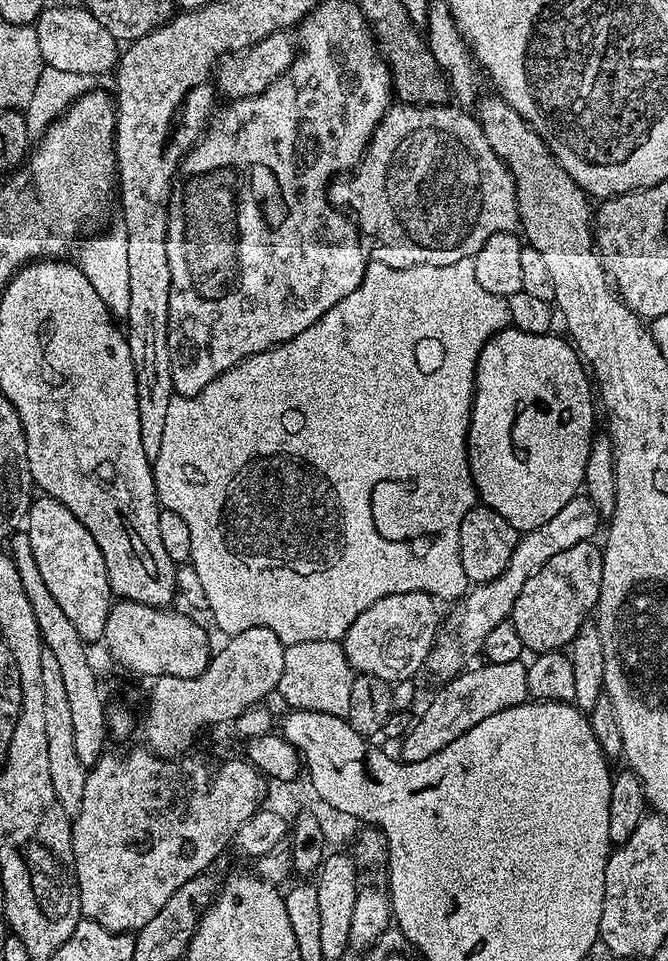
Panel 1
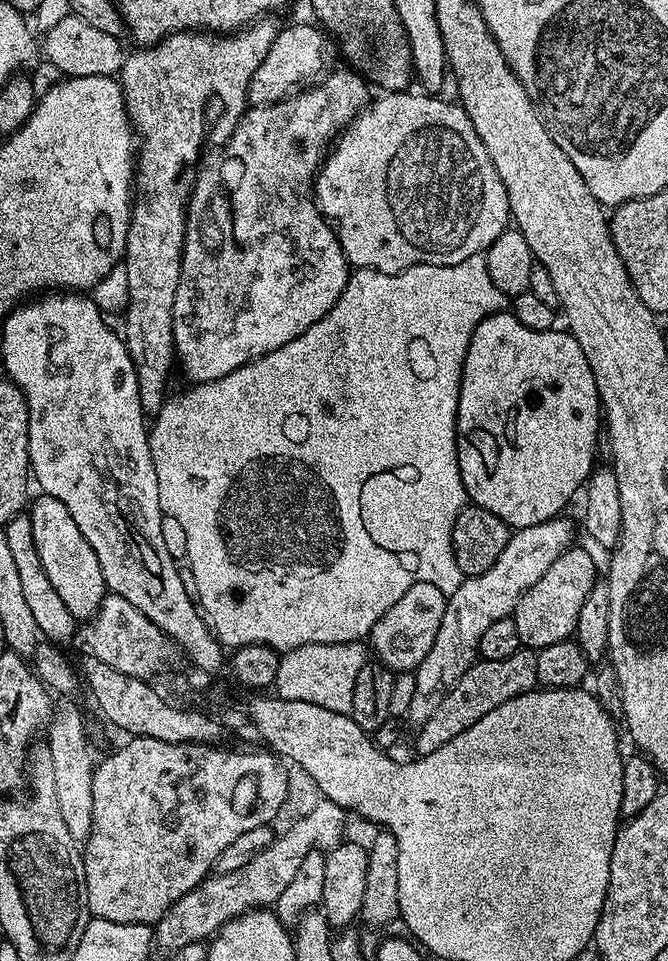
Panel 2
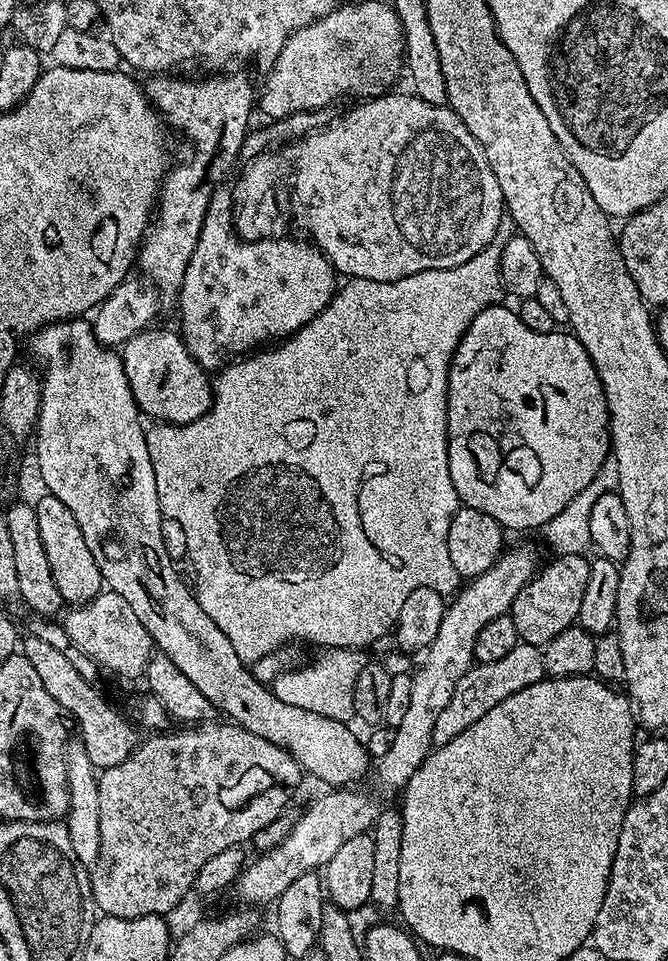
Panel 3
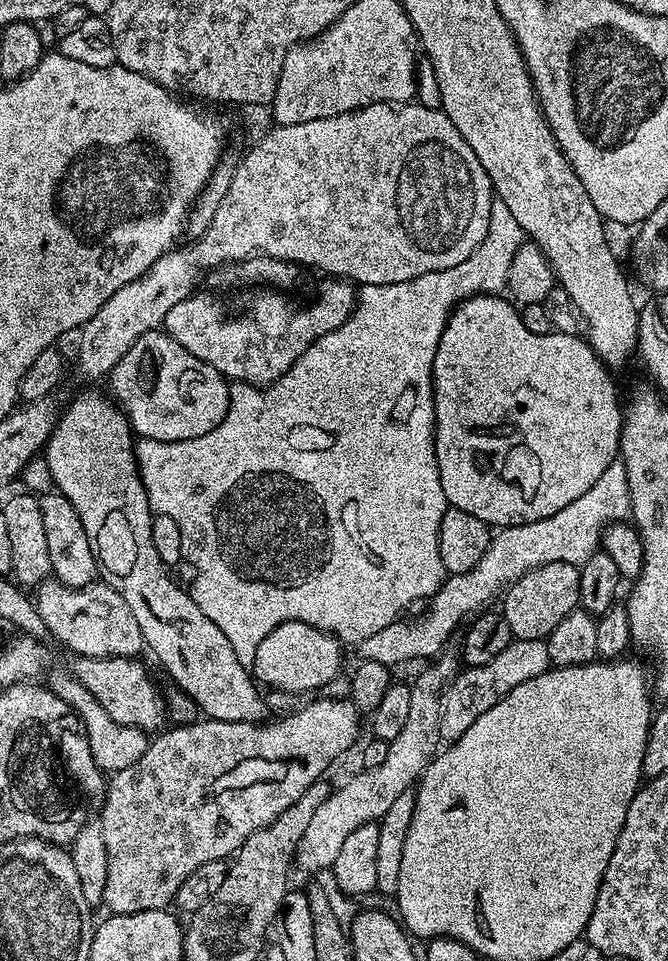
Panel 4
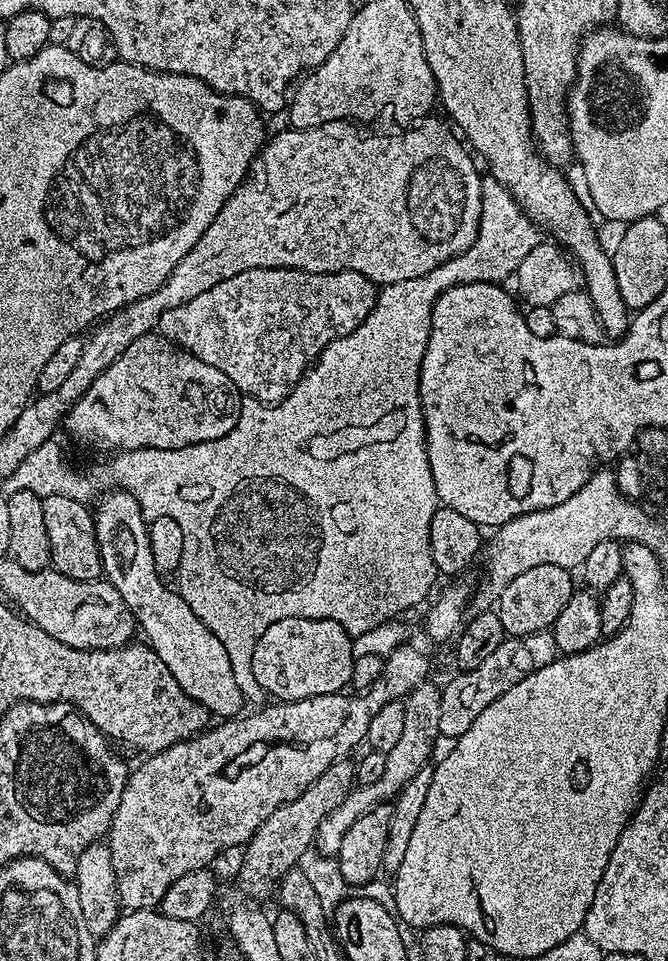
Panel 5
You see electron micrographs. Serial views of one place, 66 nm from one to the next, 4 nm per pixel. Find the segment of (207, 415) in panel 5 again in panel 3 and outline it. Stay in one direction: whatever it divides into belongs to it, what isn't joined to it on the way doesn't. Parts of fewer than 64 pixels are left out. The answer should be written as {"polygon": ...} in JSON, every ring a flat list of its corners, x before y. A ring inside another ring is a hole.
{"polygon":[[156,327,134,334,134,338,122,346,126,378,145,417,153,416,153,421,165,424,189,424,212,409,213,381,206,369,188,353,179,331,167,332]]}

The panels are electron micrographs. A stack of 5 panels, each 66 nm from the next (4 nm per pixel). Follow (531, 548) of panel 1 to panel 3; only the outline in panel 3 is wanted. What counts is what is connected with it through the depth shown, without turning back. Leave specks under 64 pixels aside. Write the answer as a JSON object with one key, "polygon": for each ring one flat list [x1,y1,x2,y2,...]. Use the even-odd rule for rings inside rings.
{"polygon":[[511,548,501,555,494,566,490,566,490,570,486,570,486,574,471,577,445,607,437,637,423,653,424,661,421,662,420,669,412,672,410,706,395,729,390,754,379,757,382,791,399,793,408,785,410,778,414,778,414,770,422,766,434,747,432,735,438,714,446,710,446,702,450,702,454,694,456,681,461,680,468,669,473,667,474,642,482,626,494,618,509,615,514,598,518,598,522,586,526,586,536,575,538,563,536,564,535,554,528,548]]}

